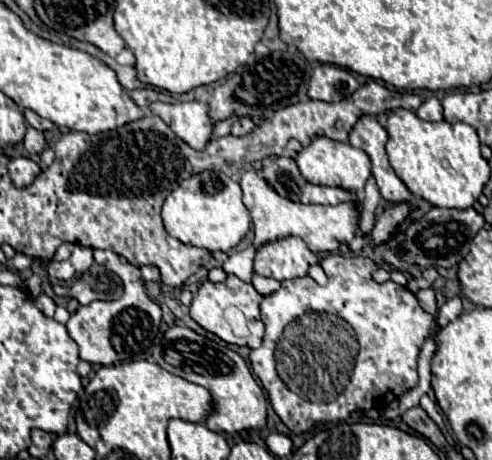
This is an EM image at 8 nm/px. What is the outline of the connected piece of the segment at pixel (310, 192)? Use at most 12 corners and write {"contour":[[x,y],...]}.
{"contour":[[291,156],[273,158],[263,178],[301,204],[357,200],[355,194],[309,184]]}

